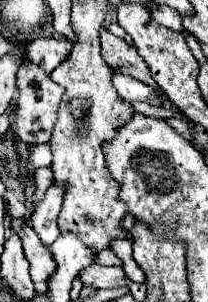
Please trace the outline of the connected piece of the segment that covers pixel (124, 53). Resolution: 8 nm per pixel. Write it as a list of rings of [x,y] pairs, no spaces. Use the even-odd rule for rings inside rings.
[[[102,29],[102,57],[106,63],[122,73],[128,73],[130,77],[146,83],[158,93],[156,81],[150,77],[150,69],[144,63],[144,59],[138,55],[138,49],[134,45],[128,45],[124,39],[114,37],[110,31]]]

